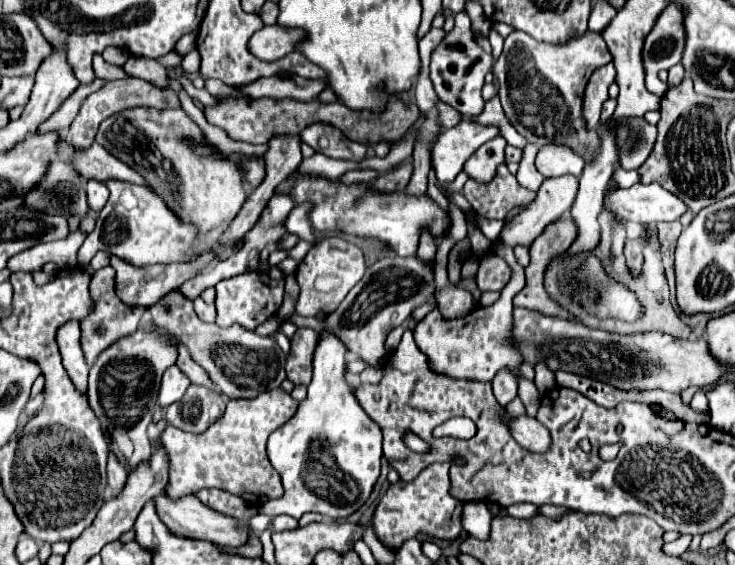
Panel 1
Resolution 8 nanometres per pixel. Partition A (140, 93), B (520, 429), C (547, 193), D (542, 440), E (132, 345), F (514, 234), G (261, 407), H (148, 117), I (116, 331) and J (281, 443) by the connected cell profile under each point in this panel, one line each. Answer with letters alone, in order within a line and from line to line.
A
B D
C F
E
G
H
I
J

